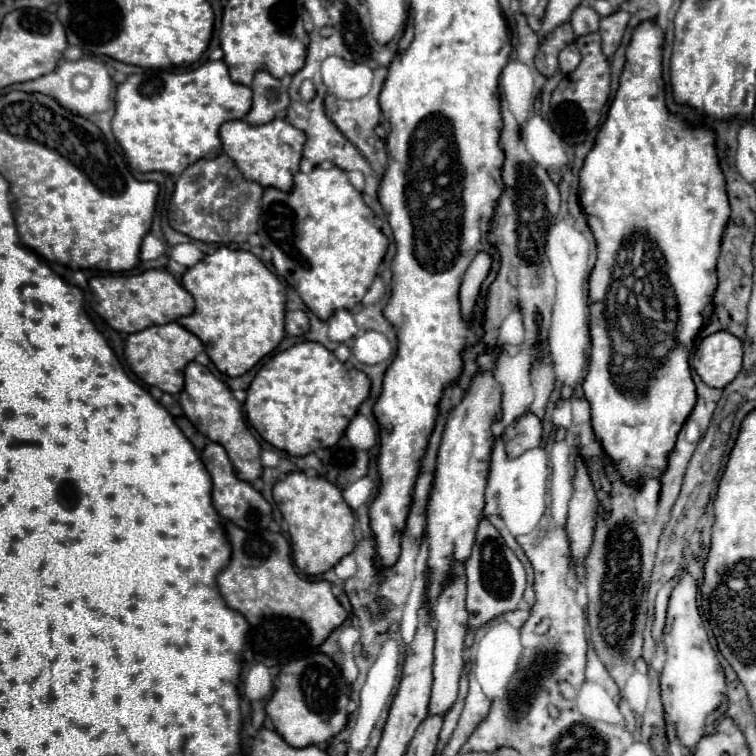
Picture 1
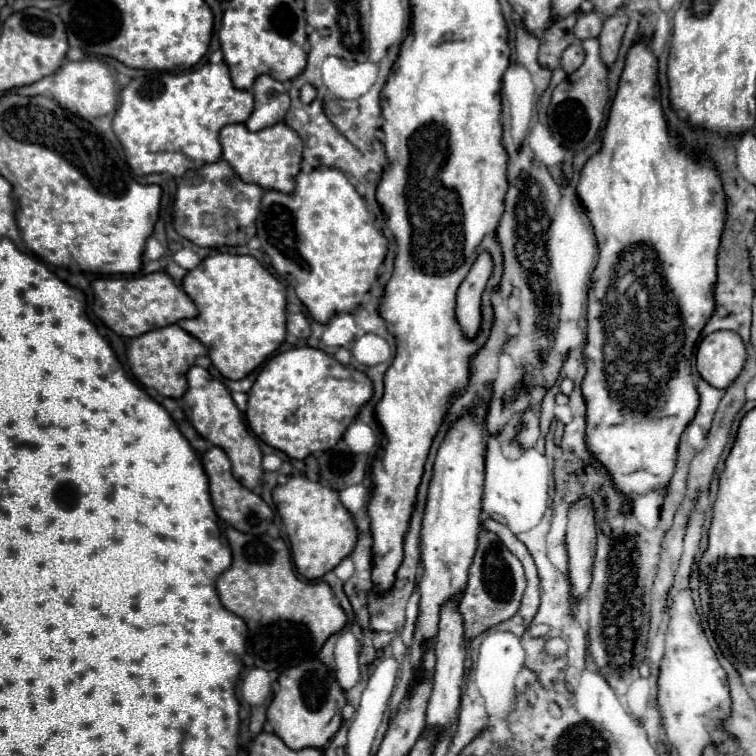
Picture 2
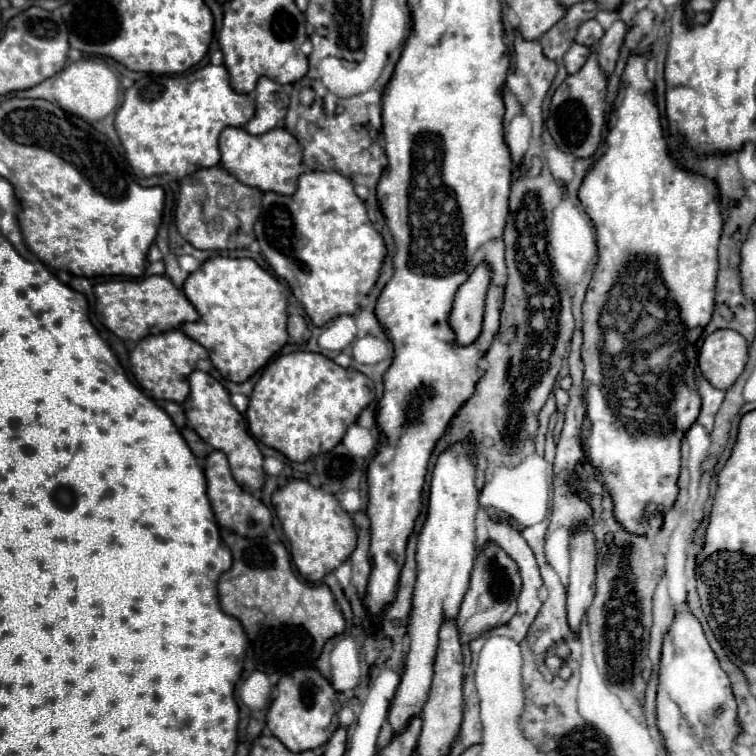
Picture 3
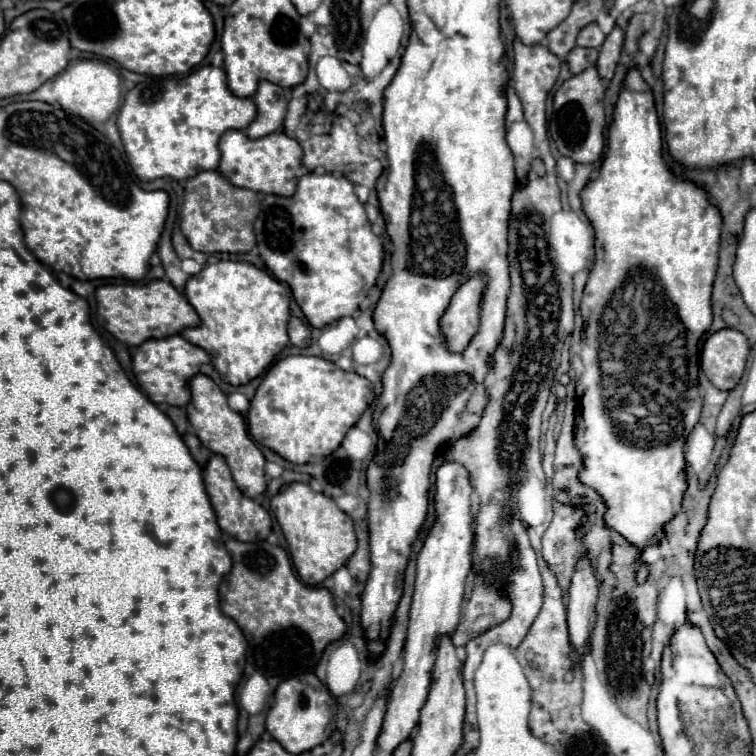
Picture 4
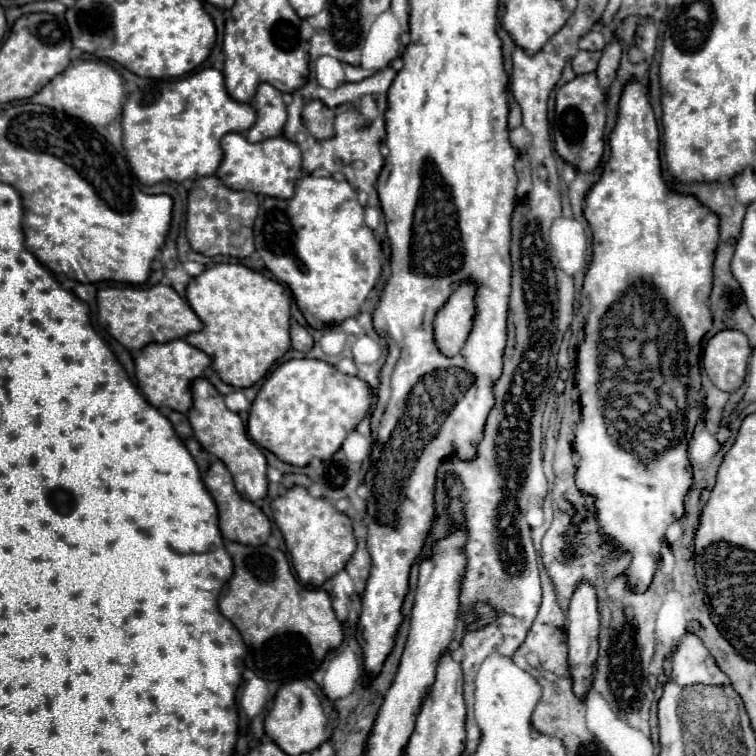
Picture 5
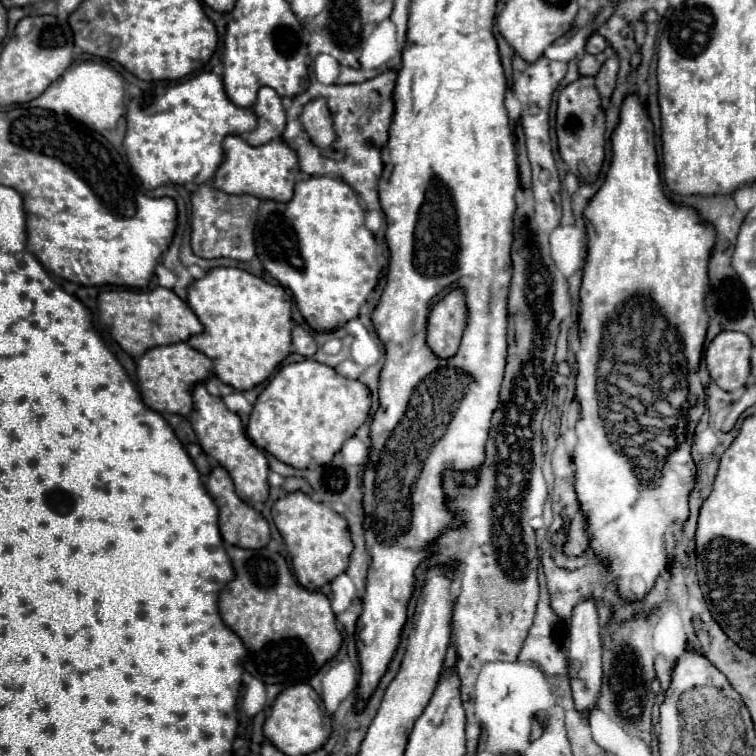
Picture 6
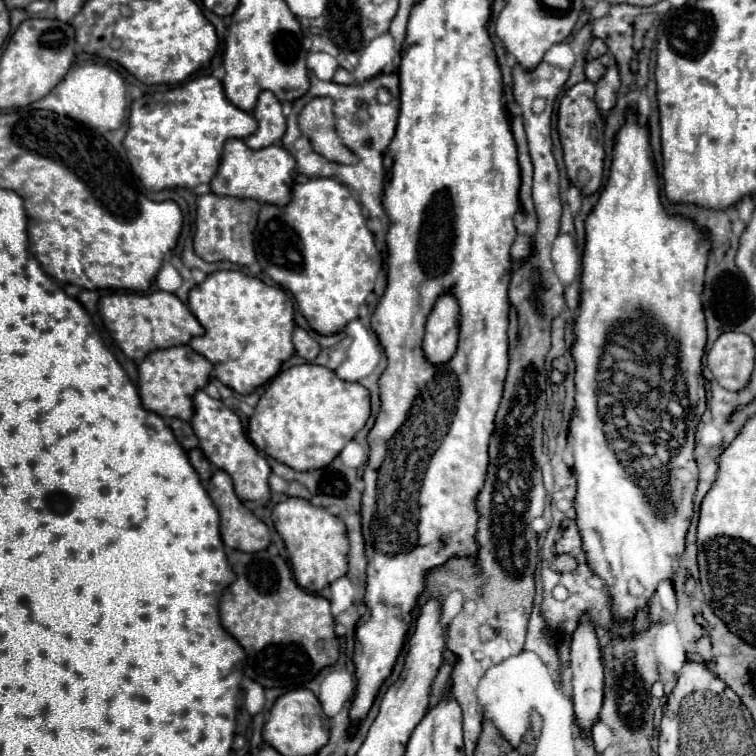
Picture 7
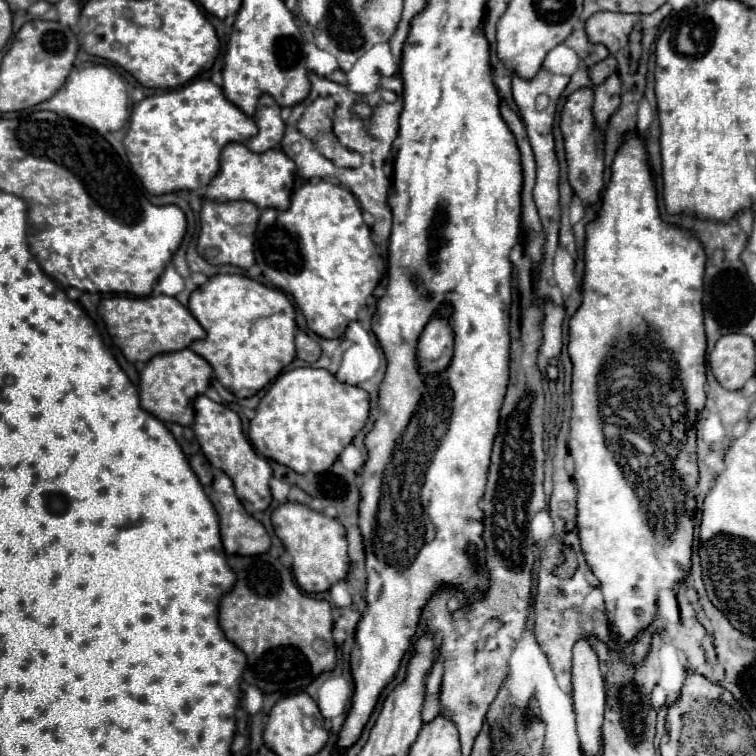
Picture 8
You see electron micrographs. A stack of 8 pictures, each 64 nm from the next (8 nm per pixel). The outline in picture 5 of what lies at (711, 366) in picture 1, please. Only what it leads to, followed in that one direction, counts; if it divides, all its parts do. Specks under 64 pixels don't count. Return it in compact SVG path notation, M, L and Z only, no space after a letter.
M720 330L706 342L702 364L716 388L736 392L744 382L748 356L750 344L740 330Z

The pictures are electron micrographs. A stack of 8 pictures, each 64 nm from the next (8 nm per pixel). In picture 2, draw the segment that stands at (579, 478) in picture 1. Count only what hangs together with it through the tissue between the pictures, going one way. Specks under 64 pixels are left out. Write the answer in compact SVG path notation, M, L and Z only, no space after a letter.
M580 498L570 506L568 512L568 570L572 582L572 596L580 598L588 592L592 582L592 562L596 550L596 528L592 500Z

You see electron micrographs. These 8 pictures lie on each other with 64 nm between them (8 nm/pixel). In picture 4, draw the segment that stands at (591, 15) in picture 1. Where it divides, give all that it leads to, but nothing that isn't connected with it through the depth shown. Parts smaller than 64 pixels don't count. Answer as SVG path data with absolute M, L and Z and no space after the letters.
M592 22L592 24L588 24L588 26L584 26L580 30L580 36L578 36L576 44L578 46L586 46L586 48L600 48L604 38L606 38L606 34L598 28L596 22Z

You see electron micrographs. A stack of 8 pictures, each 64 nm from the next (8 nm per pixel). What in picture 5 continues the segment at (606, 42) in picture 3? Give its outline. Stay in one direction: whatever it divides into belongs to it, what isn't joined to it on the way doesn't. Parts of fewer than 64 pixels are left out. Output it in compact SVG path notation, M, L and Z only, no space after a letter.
M612 36L612 40L606 44L604 52L602 52L602 58L600 58L600 64L598 64L598 82L602 88L608 88L616 76L616 70L618 70L618 64L620 64L620 54L622 54L622 46L620 46L620 40L616 40L616 36Z

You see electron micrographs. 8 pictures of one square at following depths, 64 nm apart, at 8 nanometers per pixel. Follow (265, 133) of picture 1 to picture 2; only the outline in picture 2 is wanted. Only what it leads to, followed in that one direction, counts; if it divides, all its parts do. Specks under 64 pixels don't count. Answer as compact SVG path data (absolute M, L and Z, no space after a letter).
M286 122L272 124L260 132L250 132L244 124L228 124L220 130L222 158L232 164L236 174L244 182L262 186L264 190L292 192L296 184L296 174L300 172L302 162L302 140L296 130L288 128Z

